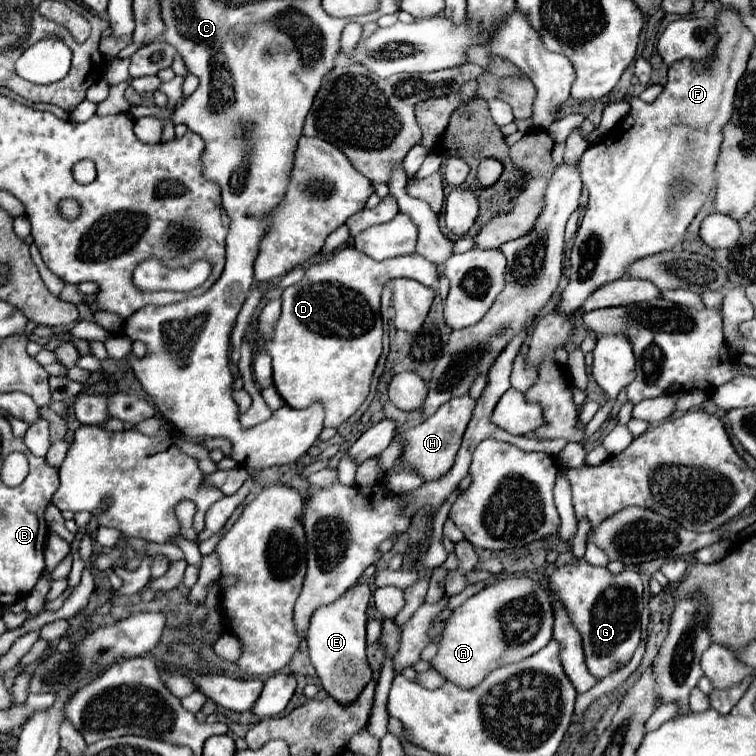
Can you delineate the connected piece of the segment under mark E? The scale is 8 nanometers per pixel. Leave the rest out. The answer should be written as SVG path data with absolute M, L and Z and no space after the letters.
M357 583L347 593L343 593L339 601L315 609L307 629L311 665L315 667L323 689L343 705L355 701L363 687L371 681L371 667L365 657L365 611L369 607L369 599L369 585Z

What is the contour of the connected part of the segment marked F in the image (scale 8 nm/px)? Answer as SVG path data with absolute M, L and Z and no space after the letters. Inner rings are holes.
M723 5L721 11L717 11L715 29L719 33L719 45L715 45L715 53L711 57L707 57L705 61L695 61L695 63L691 59L681 59L673 63L669 67L667 85L653 103L643 103L637 97L629 97L627 99L631 105L629 115L621 119L607 137L603 137L605 141L589 145L589 149L583 153L579 161L579 175L589 191L589 203L587 203L587 211L581 221L581 227L575 233L575 243L569 257L569 263L571 263L569 285L561 295L563 301L559 303L559 309L537 321L535 331L531 335L531 347L527 353L533 363L539 363L539 381L525 395L529 401L541 403L543 413L545 413L545 425L541 425L535 431L537 437L577 441L577 427L575 427L577 407L573 403L569 373L565 367L557 365L551 357L553 349L563 347L565 341L571 337L571 329L573 329L573 325L569 323L571 315L581 307L581 303L597 287L619 279L629 263L637 261L639 257L673 249L677 243L681 243L683 233L687 231L689 223L693 221L693 217L697 215L697 211L707 201L713 189L713 167L719 153L719 145L723 141L721 127L729 121L733 113L733 97L735 97L737 81L745 73L751 51L755 49L753 33L747 29L747 25L743 25L737 13L731 13L731 7ZM679 121L695 121L695 129ZM675 181L685 183L683 193L673 195L671 187L675 185Z

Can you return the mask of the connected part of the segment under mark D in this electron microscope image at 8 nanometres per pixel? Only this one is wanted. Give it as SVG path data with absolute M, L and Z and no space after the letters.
M339 247L339 251L335 251L331 259L307 265L305 277L307 279L301 279L299 283L283 291L283 311L279 321L275 323L273 337L265 339L257 333L255 341L259 351L273 359L273 385L277 387L283 401L289 407L305 409L307 405L311 405L311 401L319 399L325 405L325 427L339 427L361 407L361 403L369 395L371 375L381 355L383 323L379 313L379 297L383 285L395 277L409 277L431 289L437 289L441 267L419 253L393 257L387 261L371 261L371 257L359 253L355 247Z

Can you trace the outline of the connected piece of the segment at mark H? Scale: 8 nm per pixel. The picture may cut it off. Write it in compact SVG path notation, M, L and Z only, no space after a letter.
M465 393L463 397L457 397L455 401L449 401L447 405L443 405L437 413L433 413L421 425L407 429L405 433L399 433L395 437L395 439L405 439L407 447L405 447L403 459L407 463L411 463L415 467L415 471L419 475L423 475L427 481L437 479L451 469L451 465L455 461L455 453L461 445L461 437L465 433L467 421L471 419L471 409L475 409L475 401L477 399L473 399L469 393Z

